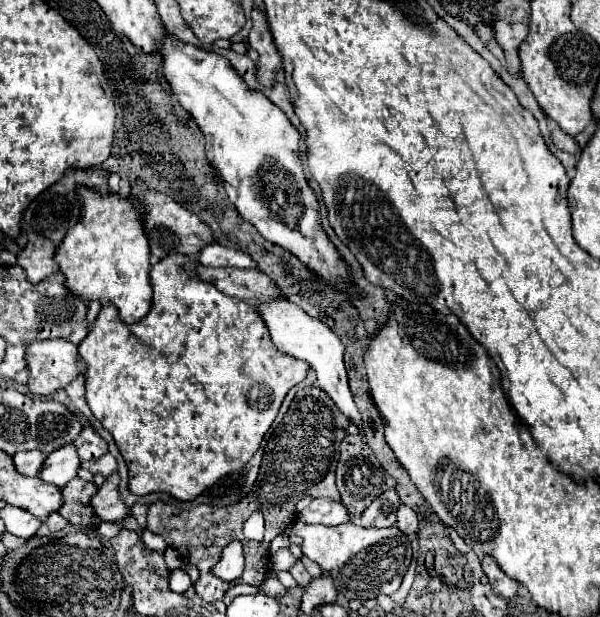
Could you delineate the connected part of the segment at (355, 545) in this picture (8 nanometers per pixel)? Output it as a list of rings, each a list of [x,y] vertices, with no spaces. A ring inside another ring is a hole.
[[[295,522],[293,532],[303,538],[301,552],[317,562],[327,572],[335,588],[349,600],[369,600],[379,594],[393,594],[411,564],[411,544],[397,526],[391,528],[363,528],[351,522],[339,526],[313,526]]]

